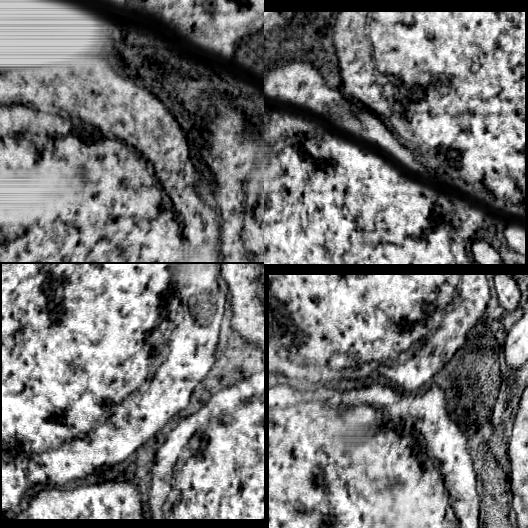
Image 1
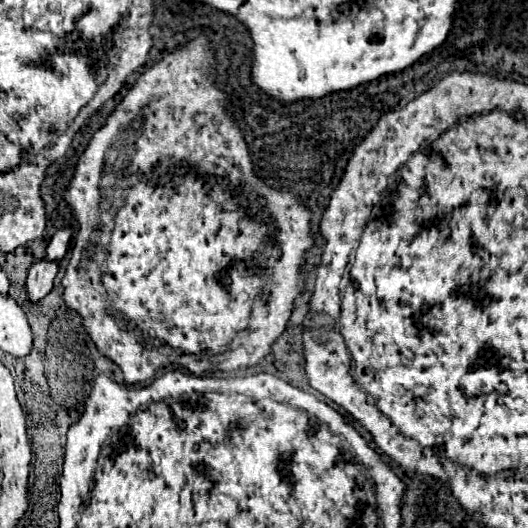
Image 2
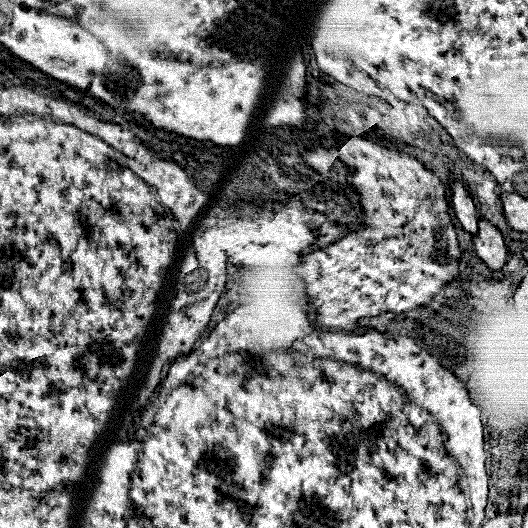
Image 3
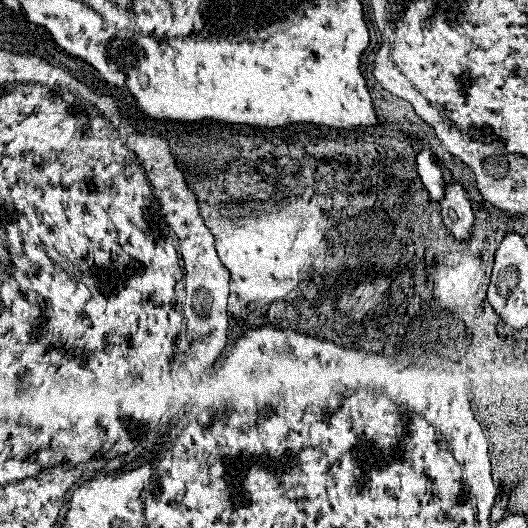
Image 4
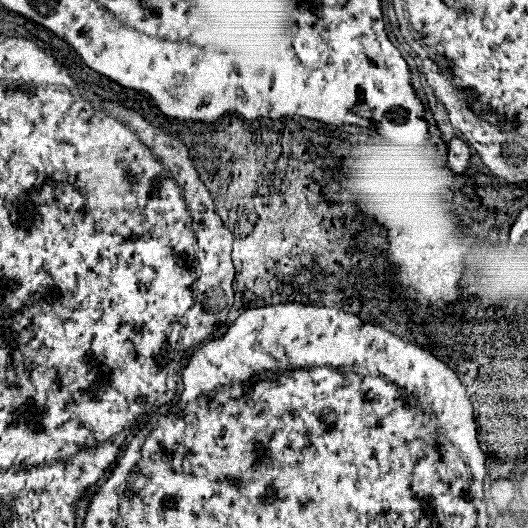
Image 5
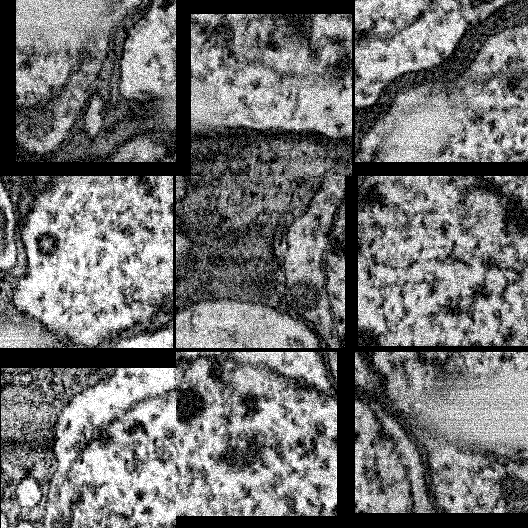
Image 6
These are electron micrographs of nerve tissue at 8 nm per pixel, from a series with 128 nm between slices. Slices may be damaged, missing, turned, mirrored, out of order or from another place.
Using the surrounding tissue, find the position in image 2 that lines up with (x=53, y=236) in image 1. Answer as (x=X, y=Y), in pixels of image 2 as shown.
(x=477, y=248)

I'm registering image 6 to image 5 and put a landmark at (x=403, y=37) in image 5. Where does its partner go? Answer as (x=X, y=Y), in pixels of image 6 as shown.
(x=135, y=17)

